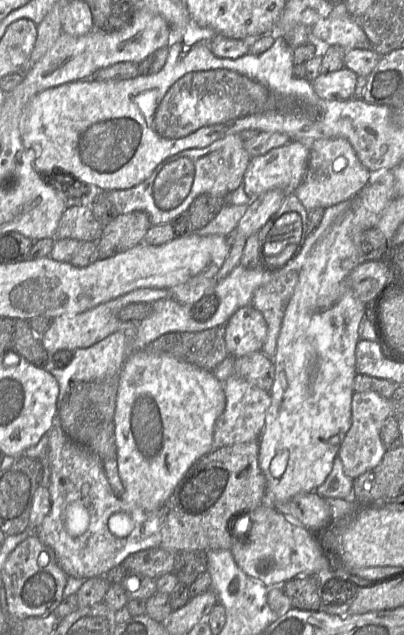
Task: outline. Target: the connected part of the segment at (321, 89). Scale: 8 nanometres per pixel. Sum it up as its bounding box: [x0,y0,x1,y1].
[311,69,357,101]

